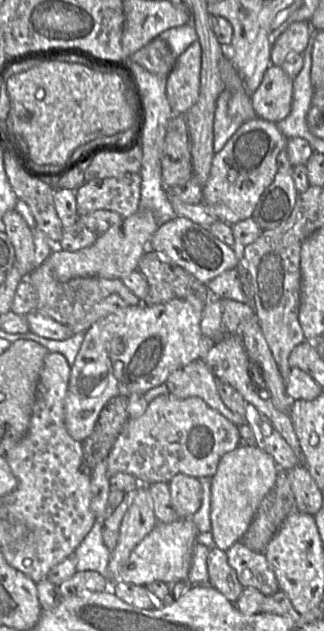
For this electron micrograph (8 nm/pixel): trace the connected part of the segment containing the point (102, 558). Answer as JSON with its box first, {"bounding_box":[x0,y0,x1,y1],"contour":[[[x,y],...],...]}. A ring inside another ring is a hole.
{"bounding_box":[72,518,111,581],"contour":[[[97,518],[72,556],[76,561],[76,570],[79,572],[97,571],[109,581],[108,563],[110,555],[111,551],[103,541],[101,520]]]}

